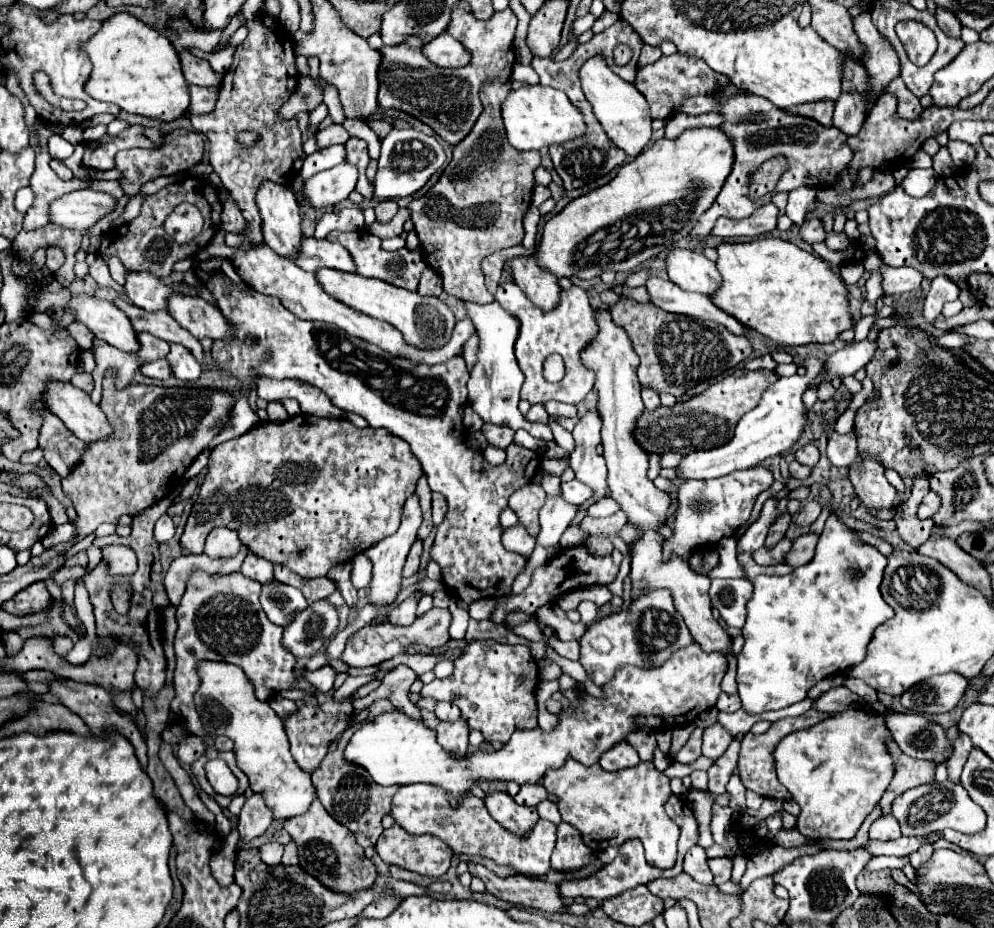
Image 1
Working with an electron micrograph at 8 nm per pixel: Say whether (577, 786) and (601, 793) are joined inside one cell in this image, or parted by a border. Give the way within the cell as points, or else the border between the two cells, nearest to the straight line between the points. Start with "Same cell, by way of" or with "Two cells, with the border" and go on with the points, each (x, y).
Same cell, by way of (589, 791)

